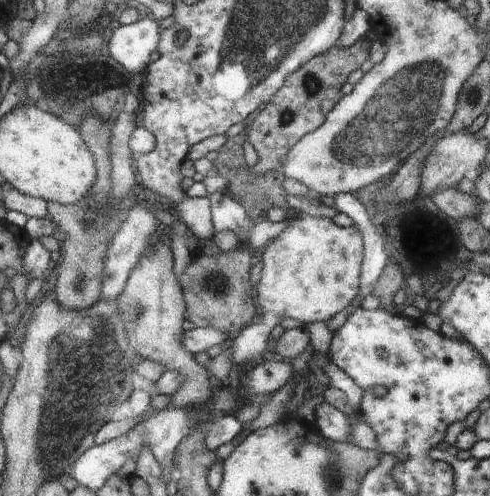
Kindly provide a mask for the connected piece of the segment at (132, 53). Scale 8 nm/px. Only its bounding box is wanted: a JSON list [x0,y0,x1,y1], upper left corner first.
[106,17,161,74]

